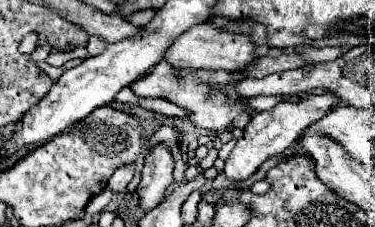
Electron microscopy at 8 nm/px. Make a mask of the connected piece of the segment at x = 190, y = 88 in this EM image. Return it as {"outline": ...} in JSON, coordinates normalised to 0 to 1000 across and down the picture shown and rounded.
{"outline":[[[424,269],[424,278],[413,286],[413,304],[408,304],[403,330],[355,357],[344,383],[349,383],[349,392],[360,401],[360,419],[371,419],[371,427],[429,427],[429,436],[445,436],[445,445],[456,445],[456,454],[467,454],[467,463],[477,463],[477,471],[504,480],[504,489],[509,489],[509,533],[515,533],[525,559],[541,559],[541,568],[600,577],[600,568],[616,551],[616,533],[627,524],[632,498],[648,498],[648,489],[669,498],[669,480],[659,480],[659,471],[648,471],[648,463],[637,463],[637,454],[611,463],[616,436],[611,436],[600,410],[589,410],[584,392],[568,392],[568,383],[557,383],[557,374],[525,366],[525,348],[520,348],[515,330],[488,339],[488,348],[472,339],[467,313],[461,313],[461,295],[456,295],[451,278],[440,278],[440,269]]]}

